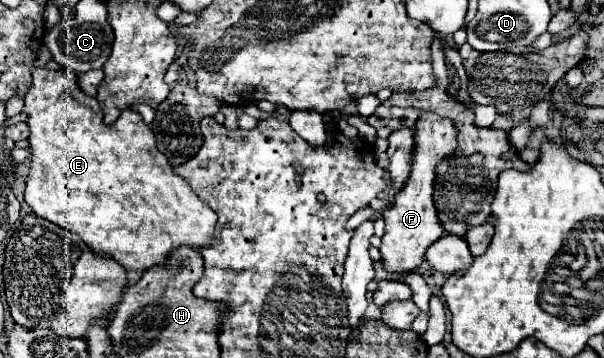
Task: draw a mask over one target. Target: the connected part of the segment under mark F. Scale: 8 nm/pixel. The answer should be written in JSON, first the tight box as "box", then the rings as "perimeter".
{"box":[380,113,456,275],"perimeter":[[[422,113],[416,123],[414,141],[416,141],[416,149],[414,149],[414,163],[412,163],[410,179],[406,181],[404,189],[396,195],[394,205],[388,211],[384,211],[386,233],[382,237],[382,245],[380,245],[382,267],[388,273],[400,273],[400,275],[416,271],[424,261],[426,249],[444,235],[444,229],[438,221],[436,207],[432,201],[434,175],[436,175],[434,169],[444,157],[454,153],[456,127],[450,121],[436,117],[436,113]]]}

